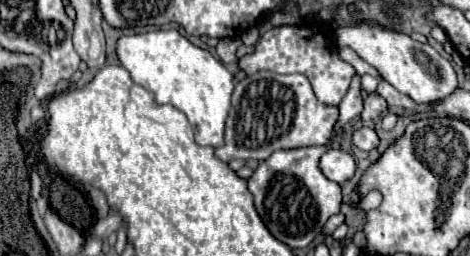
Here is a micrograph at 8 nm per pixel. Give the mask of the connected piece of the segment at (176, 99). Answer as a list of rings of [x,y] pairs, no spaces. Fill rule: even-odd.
[[[155,29],[119,37],[117,57],[133,81],[155,95],[157,103],[169,103],[187,115],[199,145],[223,145],[223,123],[231,107],[233,75],[207,49],[193,45],[177,29]]]

